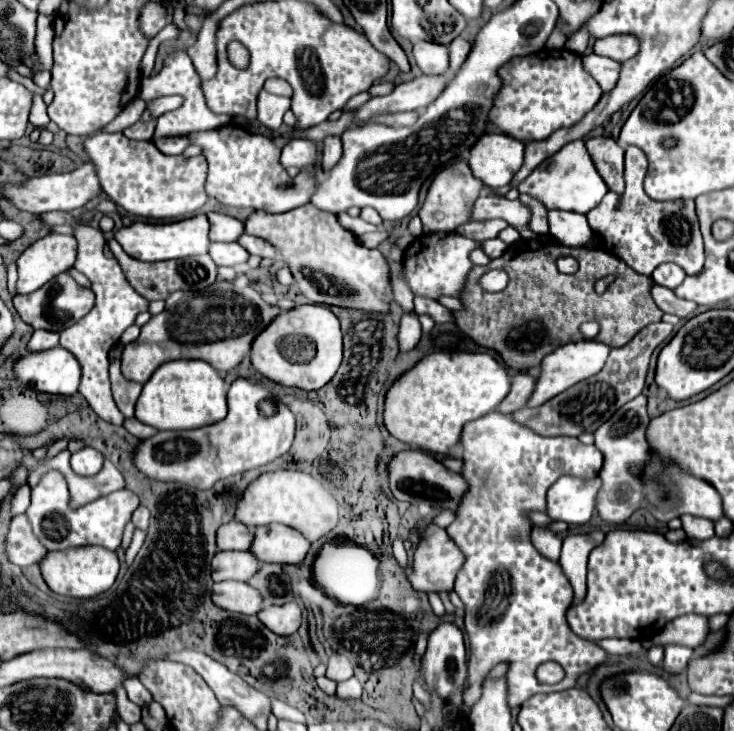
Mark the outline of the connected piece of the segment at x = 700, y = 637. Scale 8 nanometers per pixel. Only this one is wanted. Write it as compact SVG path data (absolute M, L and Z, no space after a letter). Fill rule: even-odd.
M684 615L684 617L678 617L674 621L670 621L658 635L654 635L650 641L644 643L644 647L648 649L652 643L684 643L686 647L700 647L708 633L710 633L710 619L706 615Z

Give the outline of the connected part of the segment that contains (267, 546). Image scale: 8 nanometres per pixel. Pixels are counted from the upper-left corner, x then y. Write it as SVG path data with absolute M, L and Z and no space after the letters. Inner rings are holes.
M264 525L254 533L252 553L264 563L298 565L310 551L310 541L286 525Z

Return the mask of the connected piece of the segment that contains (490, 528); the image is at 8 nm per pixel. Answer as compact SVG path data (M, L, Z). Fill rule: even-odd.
M492 411L484 415L484 419L476 419L476 423L468 423L464 427L464 479L470 483L468 495L464 495L464 503L456 513L456 521L446 529L448 535L456 541L460 551L466 555L466 563L458 571L454 591L466 605L464 627L470 641L470 667L468 681L470 687L464 693L464 715L468 715L468 707L480 695L480 679L488 675L488 671L500 663L510 661L508 669L508 703L510 707L520 707L524 701L538 693L552 693L576 687L576 681L582 673L590 671L598 663L602 663L608 653L600 647L584 641L574 635L566 621L566 611L572 603L572 585L564 575L560 563L546 559L540 555L530 543L530 527L532 521L528 517L530 511L546 513L546 491L560 475L576 475L576 477L596 477L602 469L602 453L596 445L584 445L576 437L542 437L532 429L516 423L510 415L500 411ZM544 661L556 661L562 665L566 677L556 685L542 685L536 679L536 667Z

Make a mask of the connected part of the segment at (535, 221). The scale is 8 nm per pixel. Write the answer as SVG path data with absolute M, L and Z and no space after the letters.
M520 195L522 203L528 203L528 207L532 207L532 231L536 231L538 235L548 235L548 209L542 201L538 201L532 195Z

